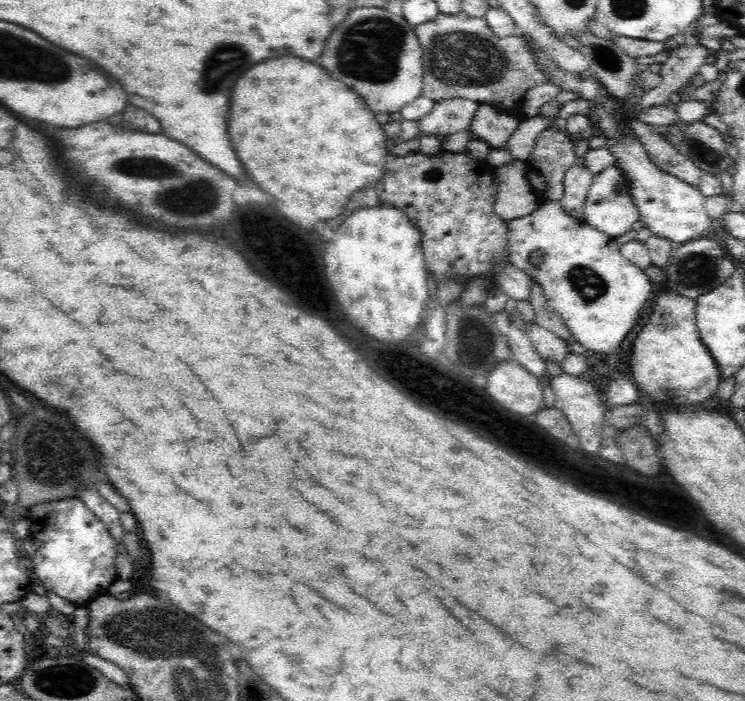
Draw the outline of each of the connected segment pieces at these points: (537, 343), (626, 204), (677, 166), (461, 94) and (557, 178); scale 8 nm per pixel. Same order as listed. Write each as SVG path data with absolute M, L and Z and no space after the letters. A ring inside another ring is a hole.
M535 323L525 324L526 334L530 337L532 344L538 354L544 359L556 364L564 362L564 356L570 351L569 343L562 340L557 334L542 328Z
M615 163L594 176L590 190L588 190L582 219L596 230L604 232L608 238L614 239L630 233L632 224L639 221L639 212L629 195L629 182Z
M631 118L629 127L638 136L638 140L644 145L652 162L665 173L672 173L686 183L698 186L703 175L703 170L694 164L692 160L678 152L678 149L664 139L664 135L654 131L649 124Z
M463 10L456 14L439 12L434 20L418 24L413 29L423 50L421 96L435 101L466 98L494 105L502 112L520 119L519 106L526 92L534 86L549 82L525 36L515 33L500 38L489 29L485 18L472 18Z
M550 126L544 129L534 144L532 158L528 158L528 181L534 187L534 191L540 200L560 201L564 194L564 177L568 169L574 165L576 152L574 151L576 138L566 133L564 129Z

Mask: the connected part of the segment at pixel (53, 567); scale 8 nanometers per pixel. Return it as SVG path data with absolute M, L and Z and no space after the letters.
M78 497L40 502L28 510L31 532L30 538L38 550L32 557L36 576L47 590L66 598L76 607L88 606L90 601L106 595L117 577L116 541L110 535L107 526L86 507Z

